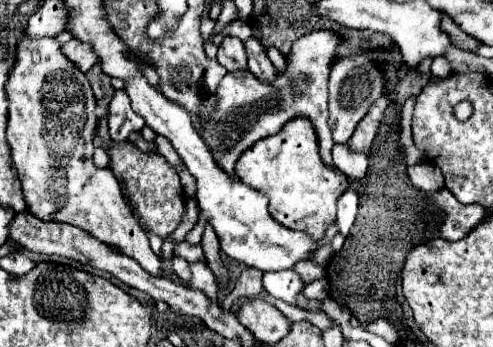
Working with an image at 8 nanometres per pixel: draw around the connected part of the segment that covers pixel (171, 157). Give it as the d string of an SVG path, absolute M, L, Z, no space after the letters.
M156 136L156 138L154 138L154 144L156 144L156 150L158 150L172 166L176 166L176 170L180 172L182 162L180 162L180 156L176 154L176 150L172 148L172 144L170 144L164 136Z

